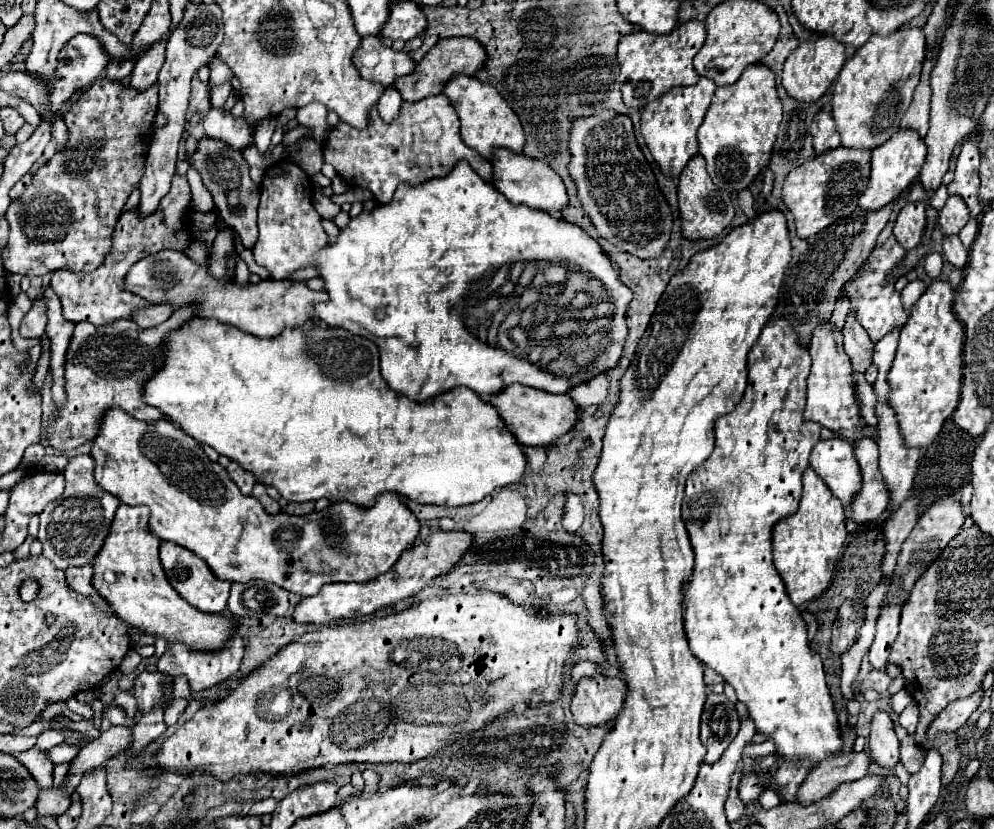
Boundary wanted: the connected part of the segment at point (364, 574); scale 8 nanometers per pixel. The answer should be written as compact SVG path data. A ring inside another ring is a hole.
M118 407L108 409L104 415L100 433L92 445L92 457L96 459L96 483L102 489L116 495L126 505L148 505L150 531L156 537L194 551L208 563L218 579L226 581L248 583L252 579L262 579L302 597L318 593L326 583L366 583L390 573L398 557L414 545L420 531L416 515L394 493L384 493L374 507L354 507L352 503L342 501L308 515L268 515L260 501L252 495L242 495L234 481L230 481L226 469L216 461L210 461L200 443L186 435L178 425L168 419L144 423Z

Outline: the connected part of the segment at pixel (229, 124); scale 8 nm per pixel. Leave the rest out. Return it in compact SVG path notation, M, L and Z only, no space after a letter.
M210 109L204 117L206 137L226 143L232 151L244 151L254 141L254 129L244 117L232 117L232 113L222 109Z

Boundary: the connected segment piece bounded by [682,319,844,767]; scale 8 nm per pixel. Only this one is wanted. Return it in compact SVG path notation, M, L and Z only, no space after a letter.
M770 319L764 325L760 339L756 341L756 345L752 347L752 351L748 355L748 387L746 387L742 401L738 403L738 407L730 415L722 415L716 421L716 425L714 425L716 447L714 447L712 455L700 467L696 467L686 481L686 495L684 495L684 503L682 503L682 519L686 523L696 559L694 559L692 575L684 583L682 593L684 593L684 629L686 629L686 637L688 637L690 651L694 653L694 657L698 657L702 663L706 663L718 675L722 675L724 681L736 689L738 701L742 701L746 705L748 715L754 721L756 729L762 735L766 735L770 741L774 741L778 761L814 761L814 767L818 767L820 761L826 761L826 759L832 759L834 755L840 755L842 745L844 745L844 741L840 737L840 723L838 723L838 715L834 711L834 703L832 703L826 679L824 679L822 659L814 651L810 651L808 639L806 639L806 623L800 617L798 607L794 607L790 603L790 597L786 595L786 587L782 583L782 577L778 575L778 571L772 563L772 525L776 521L780 521L784 515L792 515L798 509L800 495L802 495L802 473L808 467L808 457L810 457L814 443L820 441L820 425L814 421L806 421L802 417L804 405L806 405L806 377L808 377L808 373L810 373L810 353L806 347L802 347L802 343L798 343L798 335L794 335L794 329L790 327L790 323L786 323L786 319Z

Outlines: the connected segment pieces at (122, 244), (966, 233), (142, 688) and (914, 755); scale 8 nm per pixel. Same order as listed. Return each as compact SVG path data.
M174 175L172 187L168 195L158 205L158 211L154 215L148 215L146 219L138 219L138 207L134 211L124 211L118 227L114 231L114 243L110 255L106 255L106 261L102 267L98 267L92 273L74 273L74 271L54 271L50 287L62 301L64 317L72 323L88 321L92 325L106 325L120 319L132 319L130 315L138 309L150 307L152 303L146 303L140 295L134 295L124 289L124 279L134 263L148 255L156 255L164 249L174 251L186 251L186 247L194 241L192 239L192 221L190 221L190 207L192 207L192 193L188 179L184 175Z
M971 217L968 223L962 228L958 236L962 244L966 248L970 248L973 242L975 241L977 232L978 232L977 219Z
M142 671L132 685L132 695L136 699L134 721L138 721L142 715L150 713L156 707L166 709L174 701L170 677L162 671Z
M904 743L904 745L900 745L900 759L902 759L902 763L904 763L904 769L910 773L910 775L914 775L920 767L922 767L922 763L924 763L924 751L920 753L922 749L918 749L918 745L908 745L908 743Z

